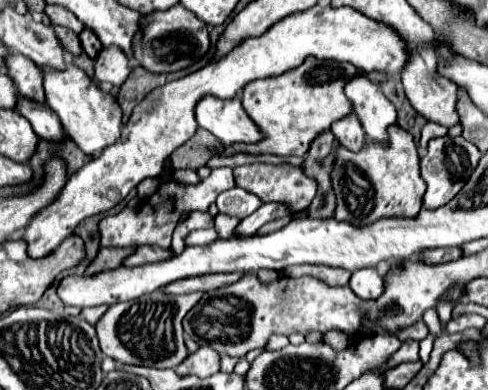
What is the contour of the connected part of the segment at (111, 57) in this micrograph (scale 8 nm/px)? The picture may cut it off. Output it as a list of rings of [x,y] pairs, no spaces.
[[[103,47],[97,55],[97,65],[95,65],[95,79],[97,81],[107,81],[115,87],[121,87],[125,79],[129,77],[131,67],[127,55],[119,51],[117,47]]]

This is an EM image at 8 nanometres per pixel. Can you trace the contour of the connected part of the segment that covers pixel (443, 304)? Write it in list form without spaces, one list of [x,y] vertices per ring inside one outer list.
[[[448,295],[444,297],[441,302],[440,301],[438,302],[436,310],[439,319],[443,323],[443,325],[446,324],[451,319],[453,308],[454,304]]]

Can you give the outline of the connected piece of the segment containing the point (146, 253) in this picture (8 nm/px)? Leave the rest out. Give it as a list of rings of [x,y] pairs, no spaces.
[[[139,247],[131,257],[125,259],[125,267],[137,267],[137,265],[147,265],[147,263],[159,263],[165,259],[171,259],[175,253],[171,249],[161,249],[161,247]]]

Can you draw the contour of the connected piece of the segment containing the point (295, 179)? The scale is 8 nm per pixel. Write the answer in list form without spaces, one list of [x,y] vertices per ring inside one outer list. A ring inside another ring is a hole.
[[[253,163],[253,165],[243,165],[235,167],[235,185],[257,195],[263,203],[283,203],[287,205],[289,211],[301,211],[311,205],[311,199],[315,197],[315,183],[299,171],[299,167],[293,165],[263,165],[263,163]]]

